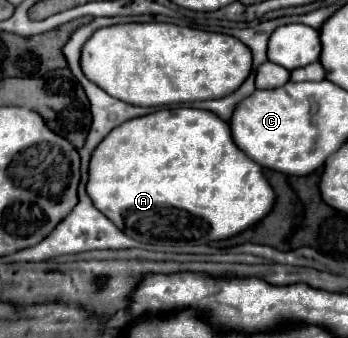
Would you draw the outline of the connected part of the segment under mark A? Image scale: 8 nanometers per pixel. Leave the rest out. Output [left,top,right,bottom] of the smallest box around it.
[85,106,275,246]

